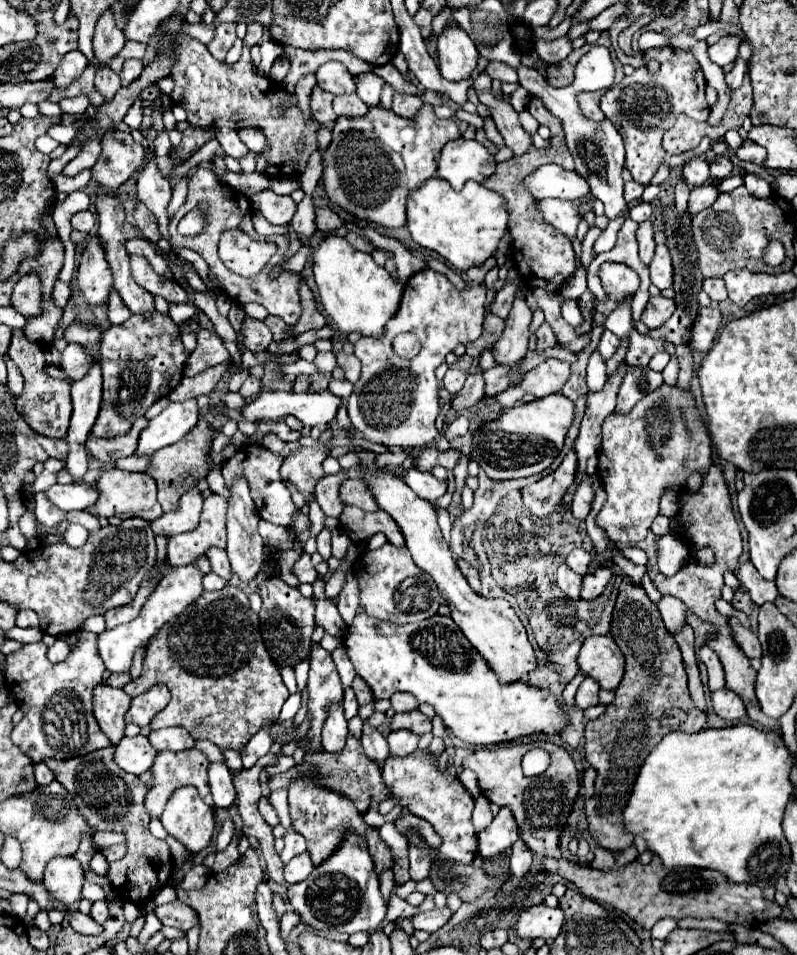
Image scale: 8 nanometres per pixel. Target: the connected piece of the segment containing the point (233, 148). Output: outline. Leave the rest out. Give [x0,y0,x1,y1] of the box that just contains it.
[216,129,248,159]

